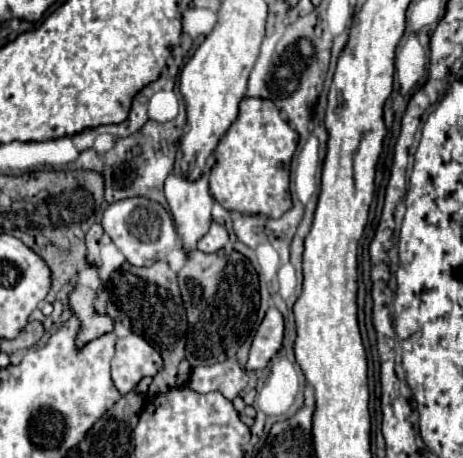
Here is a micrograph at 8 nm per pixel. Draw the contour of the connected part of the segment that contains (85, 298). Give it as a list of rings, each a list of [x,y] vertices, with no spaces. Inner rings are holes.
[[[86,266],[78,274],[78,278],[80,280],[76,290],[70,294],[70,304],[82,322],[78,344],[86,344],[88,340],[102,336],[104,332],[110,332],[114,328],[114,322],[106,312],[106,302],[108,302],[106,288],[98,294],[98,286],[100,286],[98,268]]]

